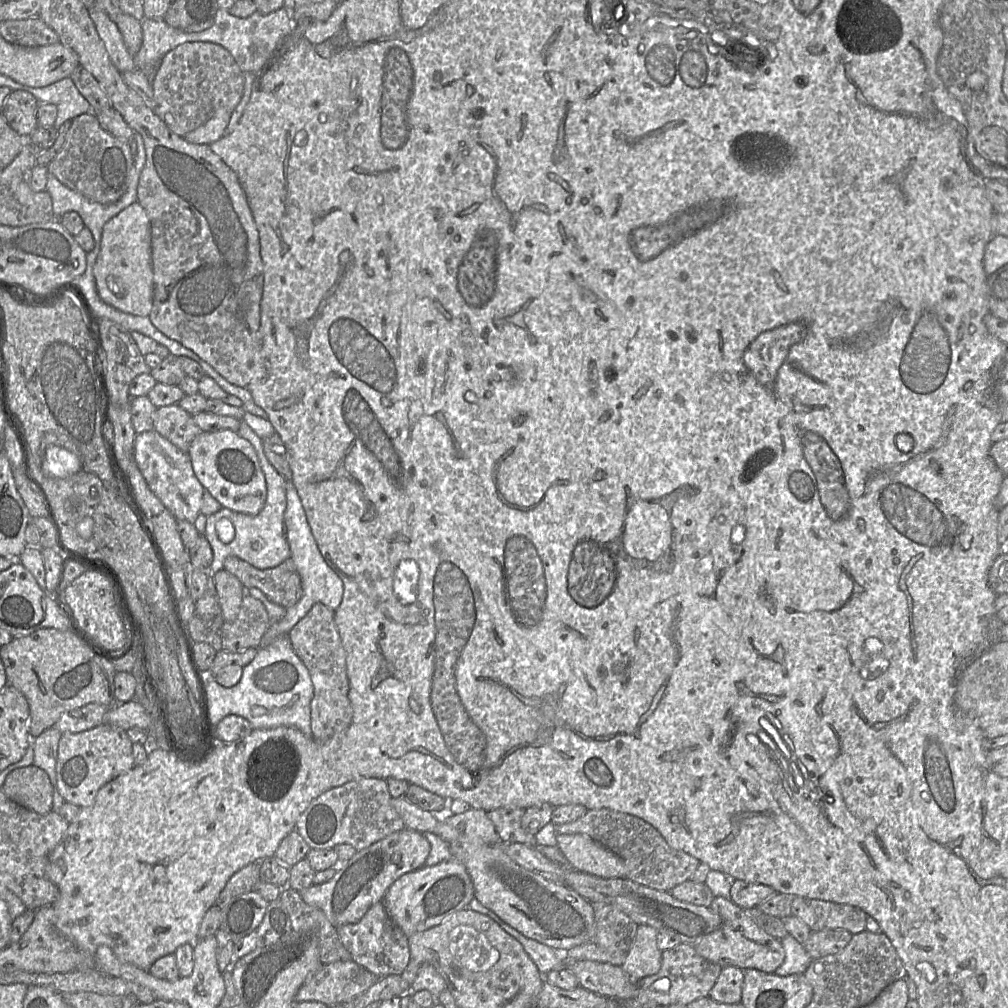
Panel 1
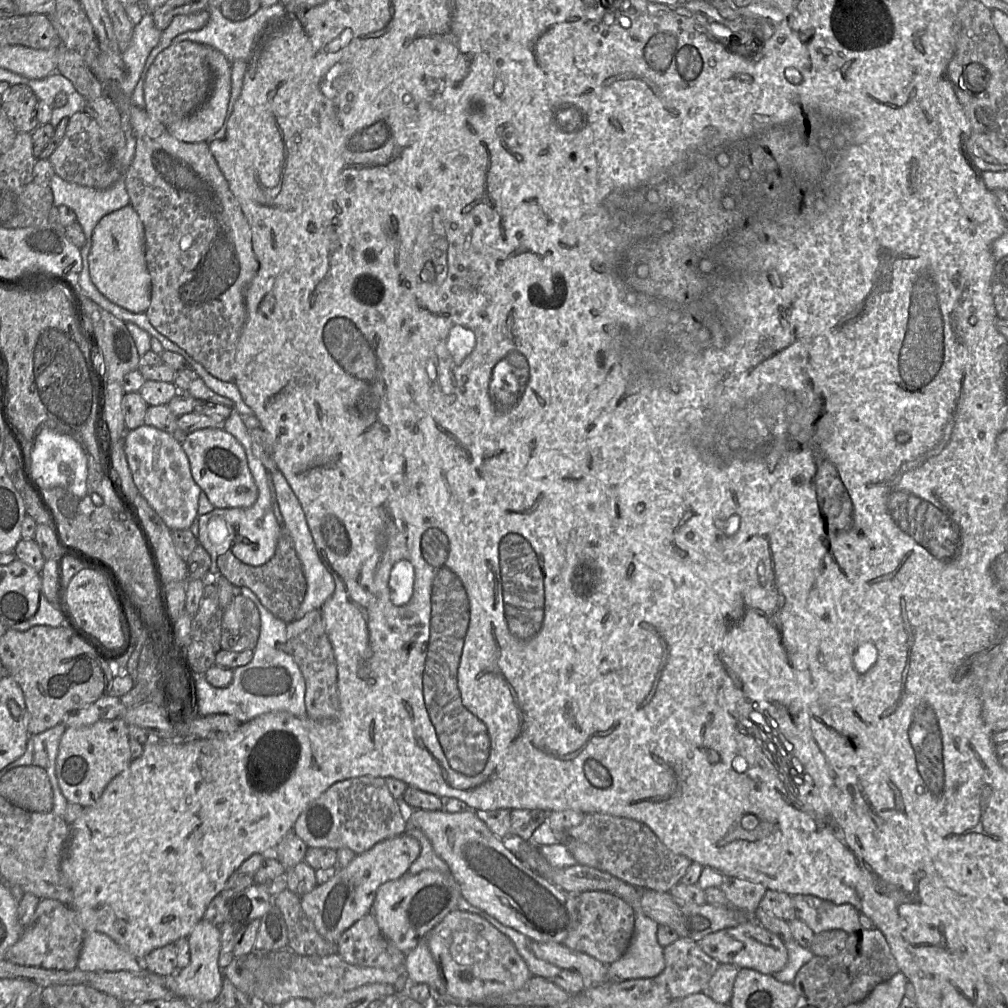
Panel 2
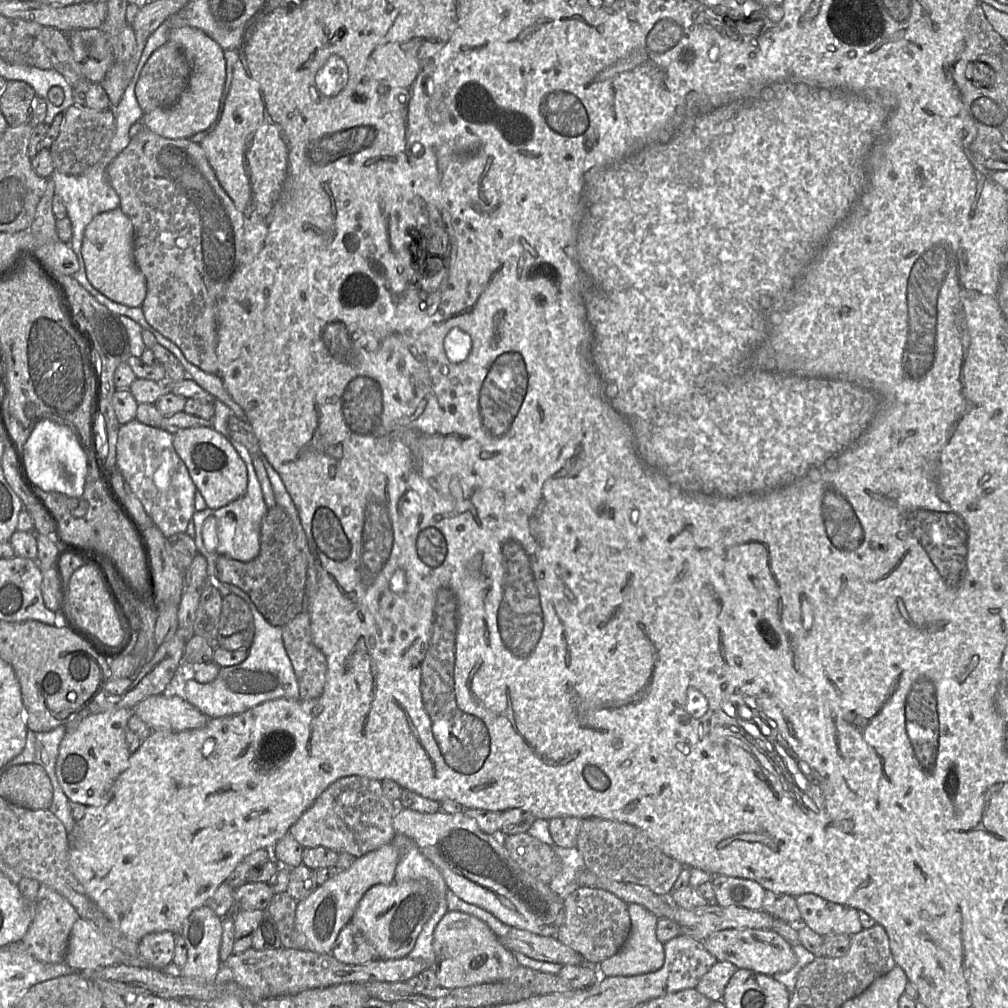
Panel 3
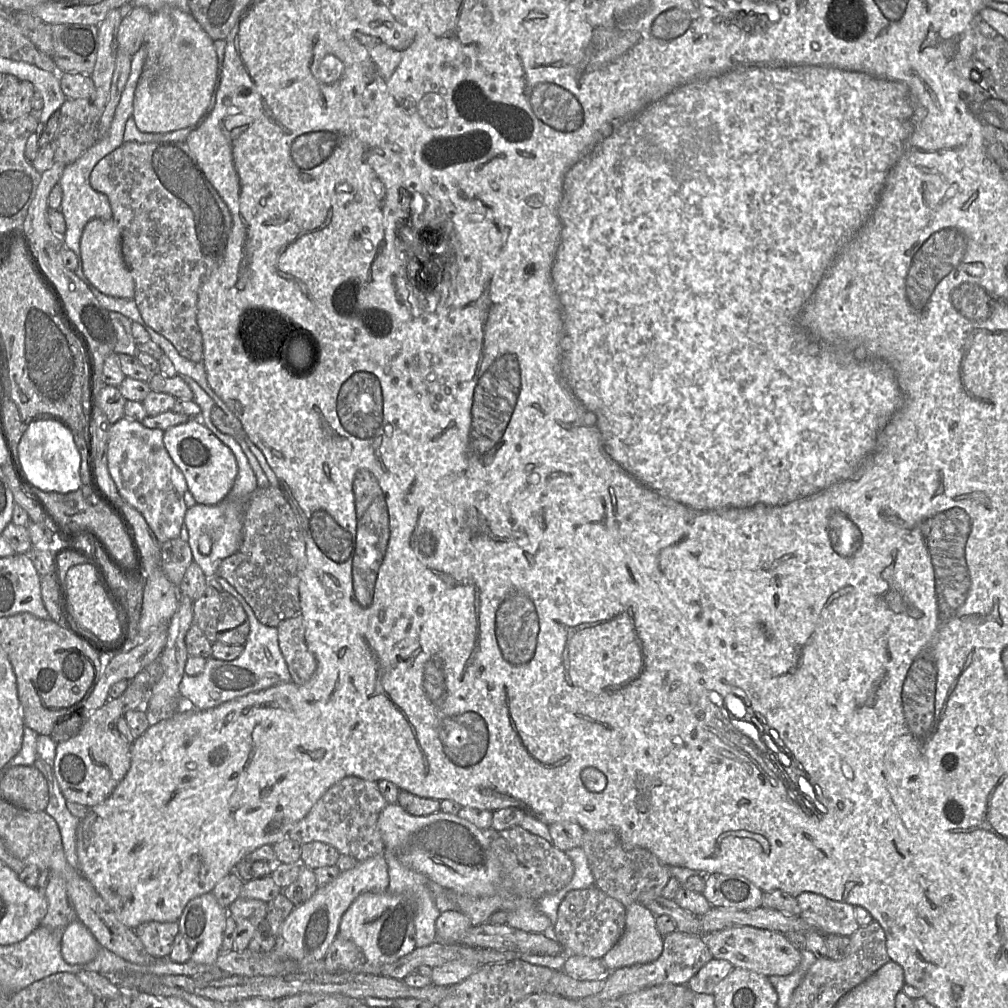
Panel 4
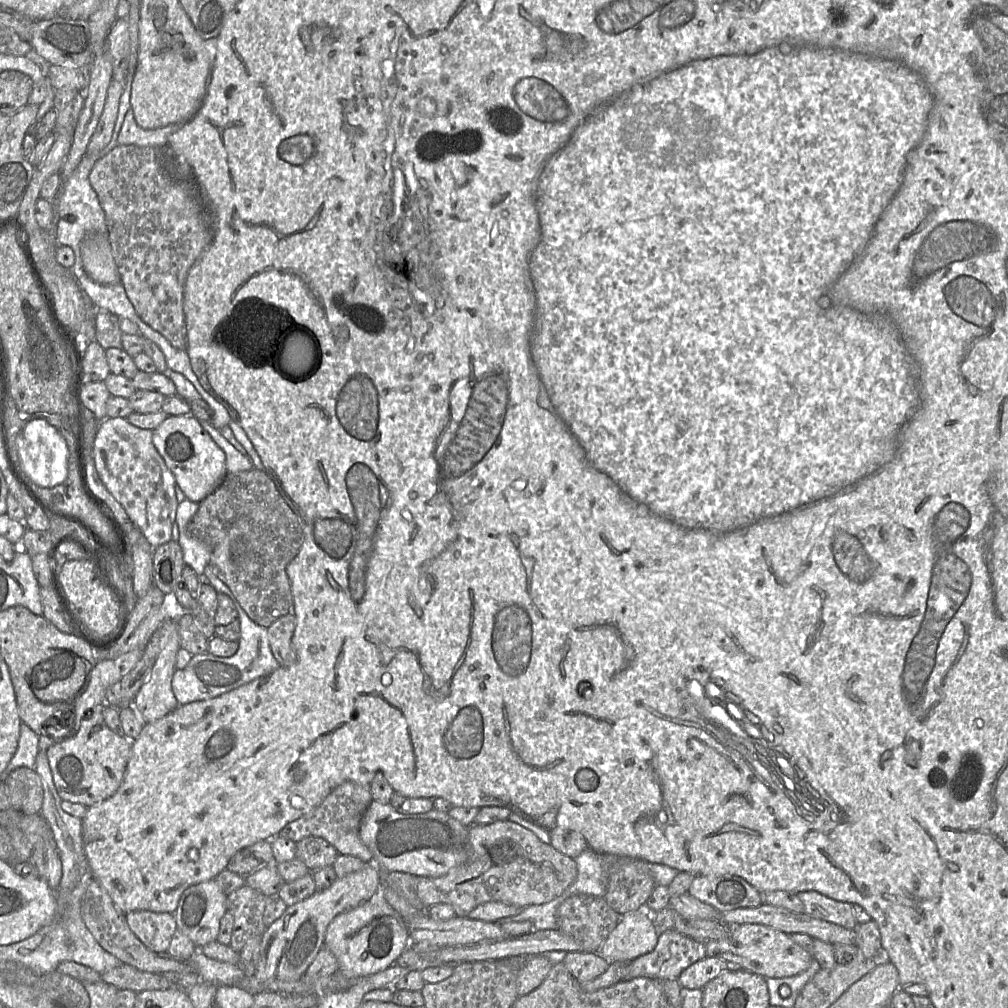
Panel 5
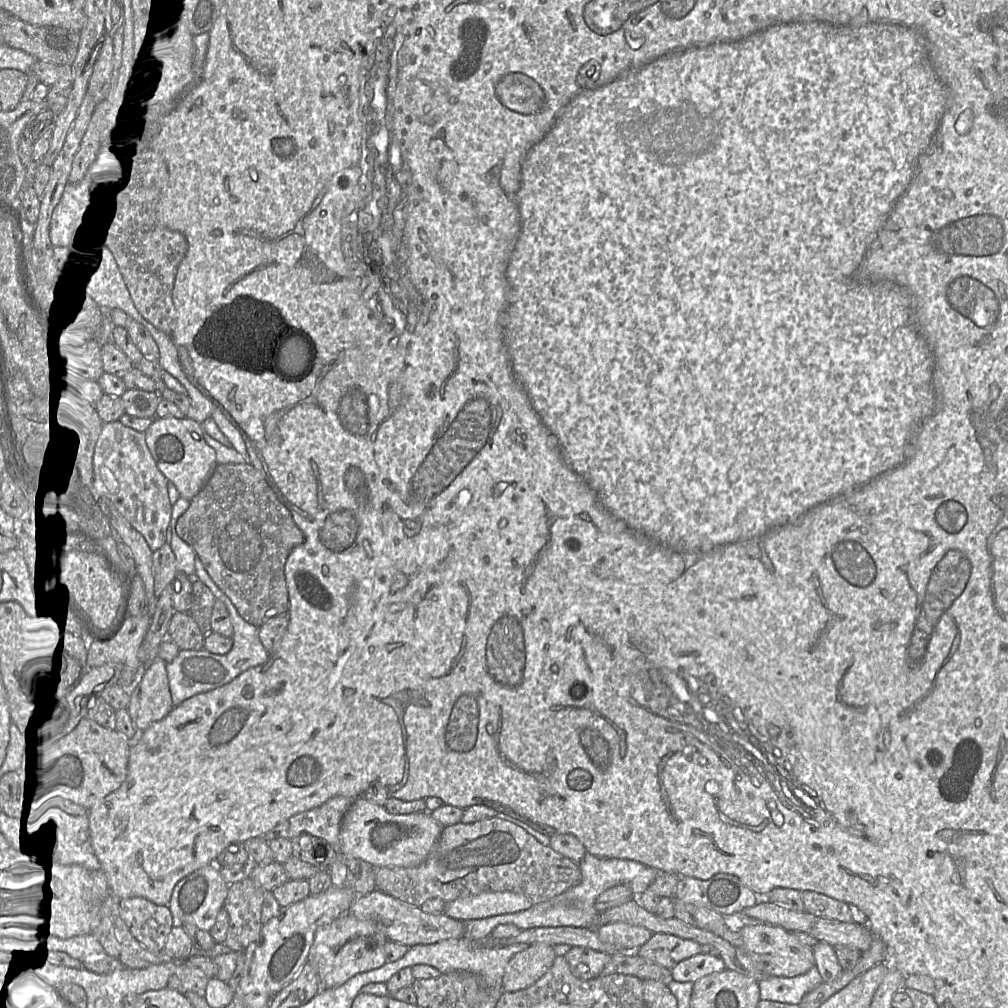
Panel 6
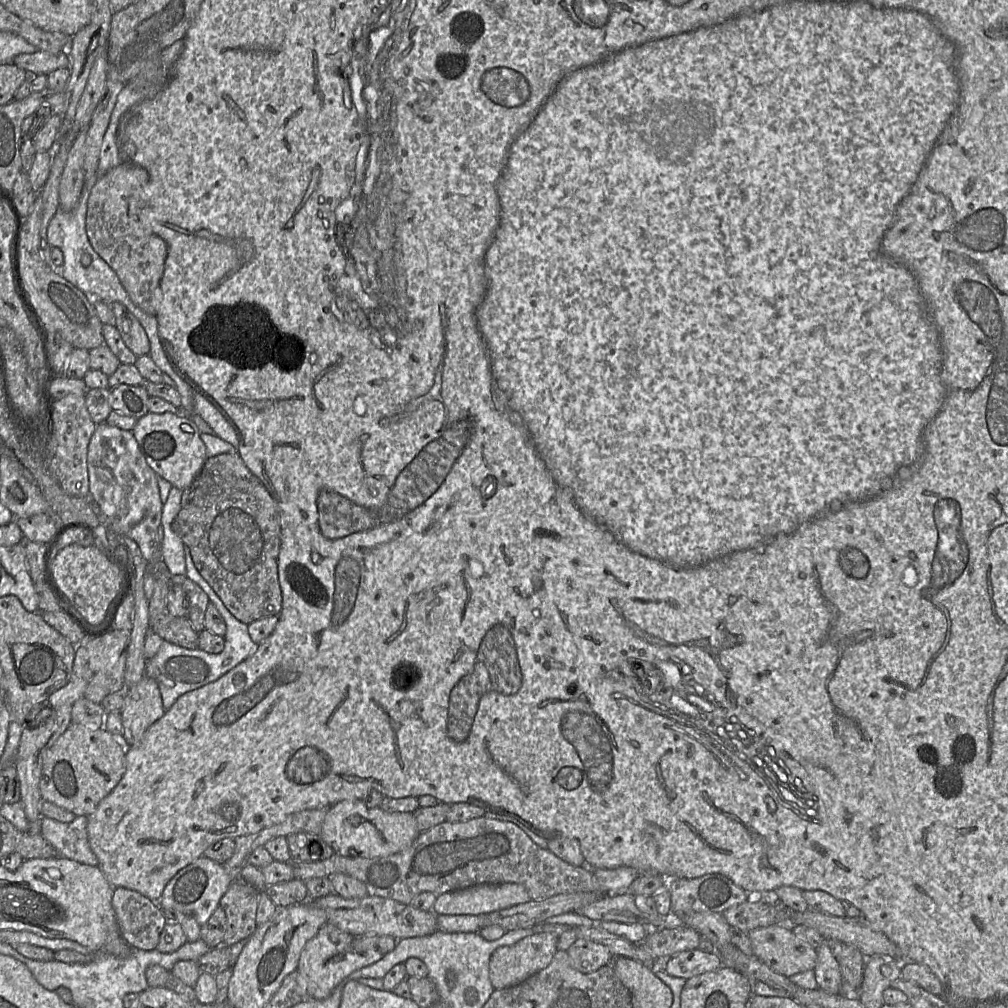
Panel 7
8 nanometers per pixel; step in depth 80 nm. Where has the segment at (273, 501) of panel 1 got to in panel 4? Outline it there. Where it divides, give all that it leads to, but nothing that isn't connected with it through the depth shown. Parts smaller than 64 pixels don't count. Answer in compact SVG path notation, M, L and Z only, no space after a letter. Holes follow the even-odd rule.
M181 376L193 392L193 401L201 408L199 421L202 422L219 440L233 452L238 466L238 474L228 496L217 505L199 504L189 507L184 518L188 530L188 544L196 562L206 577L217 574L219 563L236 553L242 542L243 518L246 505L252 493L258 488L257 479L249 461L238 442L230 435L218 430L211 420L212 409L216 406L213 399L189 376Z

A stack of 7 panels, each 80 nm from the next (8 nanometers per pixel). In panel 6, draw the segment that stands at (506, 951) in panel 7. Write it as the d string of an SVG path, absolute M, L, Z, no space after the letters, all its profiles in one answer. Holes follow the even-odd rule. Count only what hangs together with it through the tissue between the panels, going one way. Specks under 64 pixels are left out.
M544 943L527 945L506 965L502 978L503 991L515 992L531 986L550 969L554 959L552 946Z

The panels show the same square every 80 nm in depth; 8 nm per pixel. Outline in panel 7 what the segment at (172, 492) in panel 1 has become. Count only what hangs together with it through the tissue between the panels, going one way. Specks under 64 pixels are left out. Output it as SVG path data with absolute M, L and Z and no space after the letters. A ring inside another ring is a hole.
M106 423L97 424L88 445L87 466L90 498L105 515L105 524L101 525L133 539L150 561L155 552L161 550L164 502L160 497L158 475L147 464L132 432Z

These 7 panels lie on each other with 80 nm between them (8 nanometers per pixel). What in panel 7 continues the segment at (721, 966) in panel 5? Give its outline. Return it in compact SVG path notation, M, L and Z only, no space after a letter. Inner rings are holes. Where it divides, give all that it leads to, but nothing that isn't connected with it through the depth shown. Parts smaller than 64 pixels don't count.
M698 948L679 952L667 958L665 971L668 975L689 979L716 970L722 966L714 953L706 953Z

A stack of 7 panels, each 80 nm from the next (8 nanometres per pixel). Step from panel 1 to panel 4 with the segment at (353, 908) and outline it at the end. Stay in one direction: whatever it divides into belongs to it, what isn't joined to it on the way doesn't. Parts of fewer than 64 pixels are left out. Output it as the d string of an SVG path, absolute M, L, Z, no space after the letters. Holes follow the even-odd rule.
M384 853L362 862L358 861L354 868L340 873L332 882L318 887L310 899L292 910L281 926L273 951L298 962L324 959L338 935L341 918L353 901L366 892L384 892L388 884L388 865Z

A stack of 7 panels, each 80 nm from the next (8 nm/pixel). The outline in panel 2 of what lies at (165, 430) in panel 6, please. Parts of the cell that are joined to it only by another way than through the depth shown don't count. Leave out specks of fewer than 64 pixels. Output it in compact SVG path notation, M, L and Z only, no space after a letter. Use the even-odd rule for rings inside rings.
M204 428L187 434L181 443L194 481L215 508L248 508L257 500L258 490L240 442L223 428Z

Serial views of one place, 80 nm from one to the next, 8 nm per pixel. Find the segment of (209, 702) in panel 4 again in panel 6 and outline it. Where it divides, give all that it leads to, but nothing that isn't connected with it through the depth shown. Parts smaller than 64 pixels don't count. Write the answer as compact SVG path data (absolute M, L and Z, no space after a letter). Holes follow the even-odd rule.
M197 555L195 559L195 574L211 590L215 598L222 601L227 607L233 625L233 647L224 655L213 654L205 649L180 650L175 659L167 663L169 690L174 707L196 694L213 690L231 682L242 672L264 664L269 659L269 652L259 638L259 627L250 624L241 617L231 600L212 580Z

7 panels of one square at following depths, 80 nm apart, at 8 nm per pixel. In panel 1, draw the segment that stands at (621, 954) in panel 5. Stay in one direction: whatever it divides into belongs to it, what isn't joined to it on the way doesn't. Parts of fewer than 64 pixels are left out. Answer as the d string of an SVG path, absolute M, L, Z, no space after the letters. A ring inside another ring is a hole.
M638 925L635 939L628 952L628 955L621 965L621 968L630 978L639 980L650 975L656 974L661 967L662 951L657 944L658 933L655 928L647 925Z

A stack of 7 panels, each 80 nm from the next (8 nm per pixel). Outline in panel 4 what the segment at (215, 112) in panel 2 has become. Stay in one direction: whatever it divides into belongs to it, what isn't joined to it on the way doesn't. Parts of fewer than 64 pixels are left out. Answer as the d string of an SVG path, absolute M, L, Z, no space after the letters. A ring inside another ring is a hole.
M165 7L152 13L142 47L146 49L146 60L133 103L133 118L139 130L146 133L167 133L198 125L212 109L219 84L220 66L214 41L191 13L175 7Z

